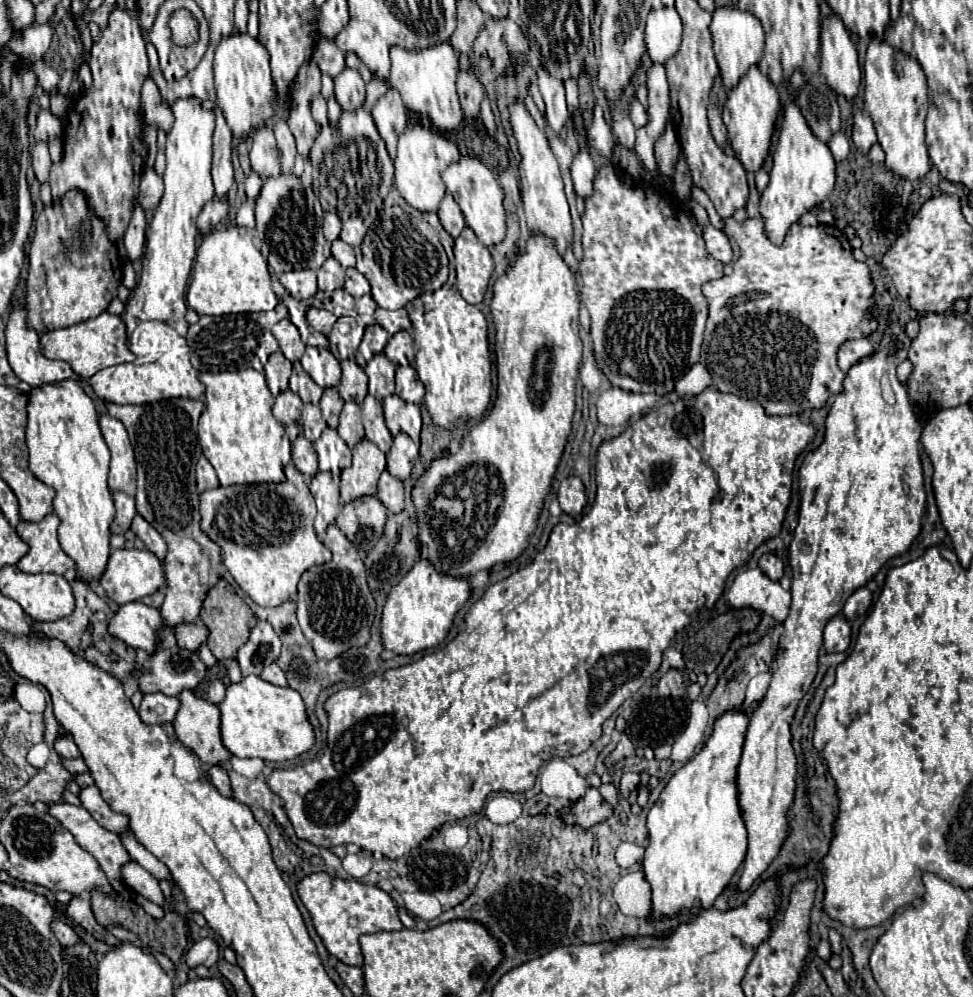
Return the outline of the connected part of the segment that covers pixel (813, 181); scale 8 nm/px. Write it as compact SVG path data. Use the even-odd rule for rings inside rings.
M793 97L785 105L781 135L773 153L773 169L769 177L771 179L769 179L767 189L761 193L761 215L765 219L767 237L775 245L781 245L787 229L793 223L797 223L805 211L823 203L835 187L833 153L827 147L827 143L821 143L813 135L813 131L809 131L809 125L805 123L805 117L801 115L797 97Z

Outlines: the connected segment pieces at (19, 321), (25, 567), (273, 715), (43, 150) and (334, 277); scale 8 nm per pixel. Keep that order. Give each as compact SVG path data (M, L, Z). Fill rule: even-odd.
M15 309L9 315L9 321L7 321L7 357L9 357L9 365L11 365L13 373L21 381L29 383L31 387L43 387L45 383L61 383L65 379L79 379L75 375L75 371L69 367L69 363L51 361L39 351L39 335L35 331L27 329L25 309Z
M49 513L39 523L19 521L17 533L29 545L29 553L17 563L25 573L59 573L63 575L73 567L73 559L67 557L57 539L59 517Z
M247 675L227 687L221 711L221 741L235 757L259 757L263 761L285 761L309 751L315 743L301 695L291 687L277 687L259 675Z
M37 143L31 151L31 165L35 171L35 177L39 183L47 183L49 179L49 169L51 169L51 159L47 151L47 143Z
M329 257L323 263L323 267L317 269L317 281L321 291L335 291L343 287L343 279L345 279L345 269L333 257Z

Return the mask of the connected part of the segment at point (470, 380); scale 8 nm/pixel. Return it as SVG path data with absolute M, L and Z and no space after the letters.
M441 287L431 295L422 294L409 301L407 307L412 324L412 336L415 347L413 366L417 369L427 393L425 407L435 425L443 429L459 427L455 423L465 423L469 419L479 419L489 401L491 401L491 351L487 339L487 319L477 309L477 305L469 305L457 289Z

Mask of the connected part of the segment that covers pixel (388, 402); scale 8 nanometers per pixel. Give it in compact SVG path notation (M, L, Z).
M391 395L383 401L385 409L385 421L391 435L407 433L415 443L419 443L419 431L421 431L421 411L419 405L403 401L399 395Z

